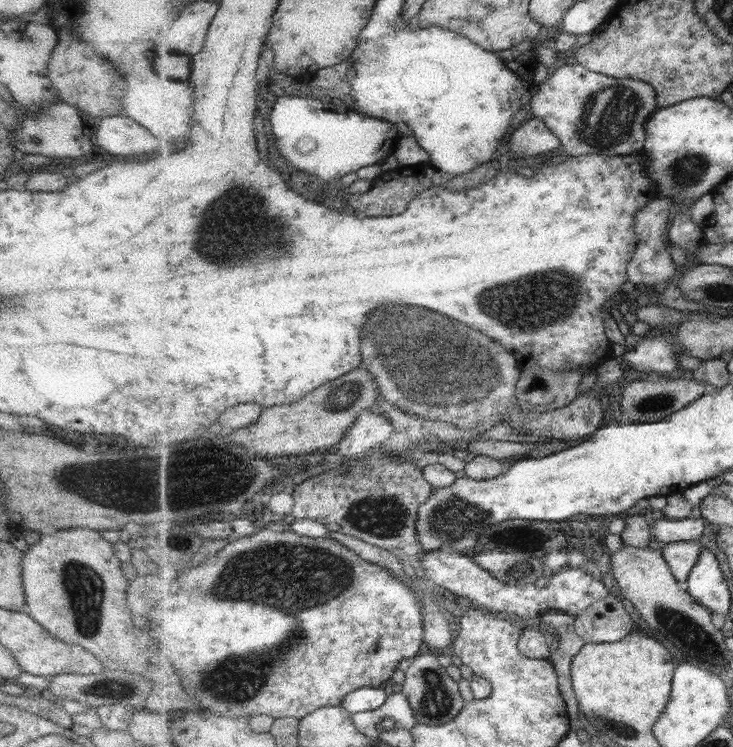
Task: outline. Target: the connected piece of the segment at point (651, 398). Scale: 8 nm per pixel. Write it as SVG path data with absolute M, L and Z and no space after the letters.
M685 378L683 380L661 380L658 383L651 381L633 380L633 384L625 386L625 394L622 394L621 410L629 416L635 418L641 423L653 422L653 420L665 420L673 412L677 412L692 402L699 400L705 393L711 390L709 384L697 382L693 378Z

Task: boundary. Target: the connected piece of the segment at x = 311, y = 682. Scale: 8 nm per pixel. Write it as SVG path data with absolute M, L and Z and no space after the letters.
M265 528L254 536L231 540L225 550L220 550L217 556L213 556L213 560L209 558L203 564L199 564L197 568L189 570L189 564L186 564L170 569L173 572L173 587L171 589L169 608L167 608L167 604L161 604L161 608L151 610L153 616L149 613L145 614L145 618L140 622L147 635L153 639L155 650L159 656L167 656L167 650L169 650L169 656L171 656L175 668L166 669L173 670L173 672L179 674L179 676L170 676L173 678L173 684L177 689L184 688L189 692L191 700L201 702L201 704L193 704L194 709L208 709L217 716L240 716L247 719L261 714L266 714L276 719L285 717L302 719L314 710L328 707L329 705L341 705L346 696L351 694L351 691L365 687L377 688L379 684L387 682L393 676L393 672L397 670L399 662L403 662L405 658L417 657L421 646L423 646L425 634L424 614L422 604L412 591L412 588L410 586L407 588L404 582L397 580L389 571L361 559L359 554L355 554L355 551L351 550L350 547L337 542L337 540L331 540L331 538L307 538L307 536L295 534L288 528L287 530L281 530L281 532Z

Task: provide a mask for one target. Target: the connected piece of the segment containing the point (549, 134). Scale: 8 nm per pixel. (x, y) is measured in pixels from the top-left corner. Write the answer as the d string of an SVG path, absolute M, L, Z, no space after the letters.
M536 117L519 127L519 130L513 134L511 146L515 153L522 157L551 152L556 148L561 148L562 143L560 138L544 123L544 120Z

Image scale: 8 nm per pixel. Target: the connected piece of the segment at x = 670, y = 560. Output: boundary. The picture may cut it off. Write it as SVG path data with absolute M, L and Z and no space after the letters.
M695 541L672 542L663 548L665 561L678 581L688 581L699 562L702 546Z

